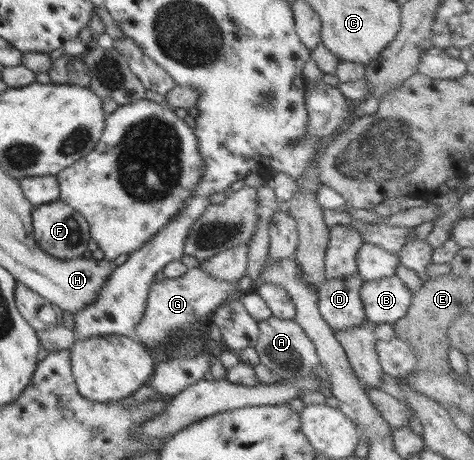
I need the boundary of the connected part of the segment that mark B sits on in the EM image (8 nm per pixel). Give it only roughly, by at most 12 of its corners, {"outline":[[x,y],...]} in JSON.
{"outline":[[396,275],[360,288],[367,322],[396,323],[413,294]]}

